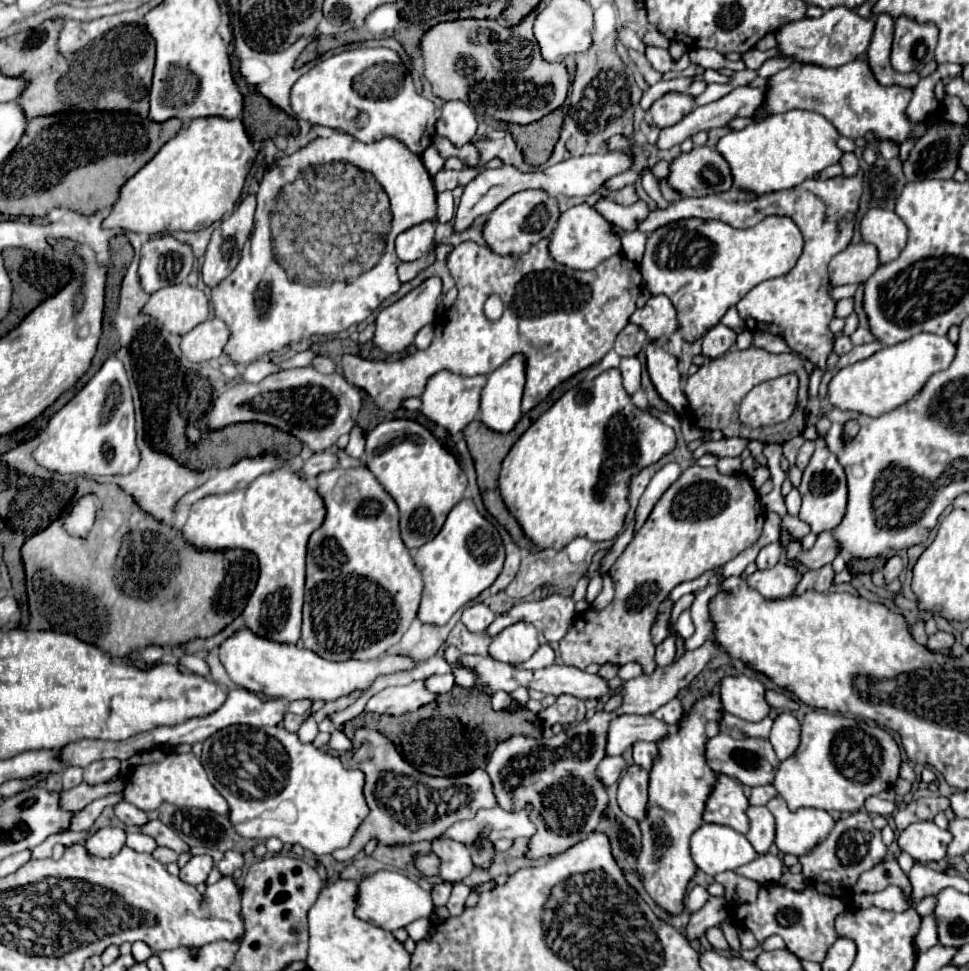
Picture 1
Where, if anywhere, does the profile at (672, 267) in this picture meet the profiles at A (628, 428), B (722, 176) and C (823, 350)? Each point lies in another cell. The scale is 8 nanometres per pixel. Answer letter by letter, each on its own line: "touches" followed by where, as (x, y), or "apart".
A: apart
B: apart
C: touches (744, 228)

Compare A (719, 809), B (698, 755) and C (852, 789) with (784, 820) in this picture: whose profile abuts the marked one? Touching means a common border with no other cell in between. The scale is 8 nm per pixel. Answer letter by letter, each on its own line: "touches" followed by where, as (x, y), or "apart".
A: apart
B: apart
C: touches (802, 806)

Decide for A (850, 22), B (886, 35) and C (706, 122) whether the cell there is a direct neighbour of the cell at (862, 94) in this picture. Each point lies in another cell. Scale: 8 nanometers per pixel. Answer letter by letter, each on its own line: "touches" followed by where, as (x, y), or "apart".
A: touches (828, 67)
B: touches (880, 82)
C: touches (764, 98)

